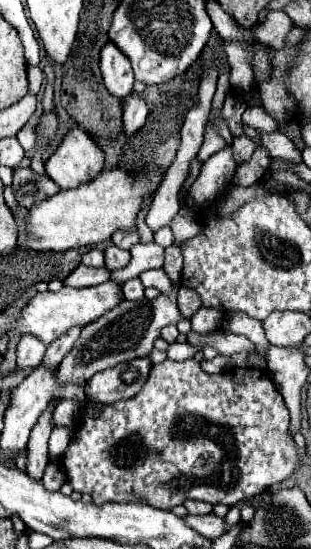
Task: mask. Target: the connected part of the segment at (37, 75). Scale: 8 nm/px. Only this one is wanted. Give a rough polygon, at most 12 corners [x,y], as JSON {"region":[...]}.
{"region":[[38,66],[28,68],[29,93],[41,89],[43,72]]}

